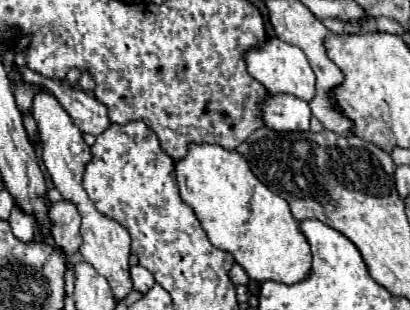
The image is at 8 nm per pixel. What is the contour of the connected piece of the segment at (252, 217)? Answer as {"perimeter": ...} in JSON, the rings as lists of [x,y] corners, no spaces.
{"perimeter":[[[190,143],[186,157],[176,161],[176,181],[182,201],[194,209],[210,243],[218,249],[228,251],[250,279],[258,283],[278,281],[284,285],[292,285],[308,277],[312,253],[306,237],[300,233],[298,221],[290,215],[288,203],[258,181],[258,177],[250,171],[248,161],[240,153],[222,149],[220,145]]]}

